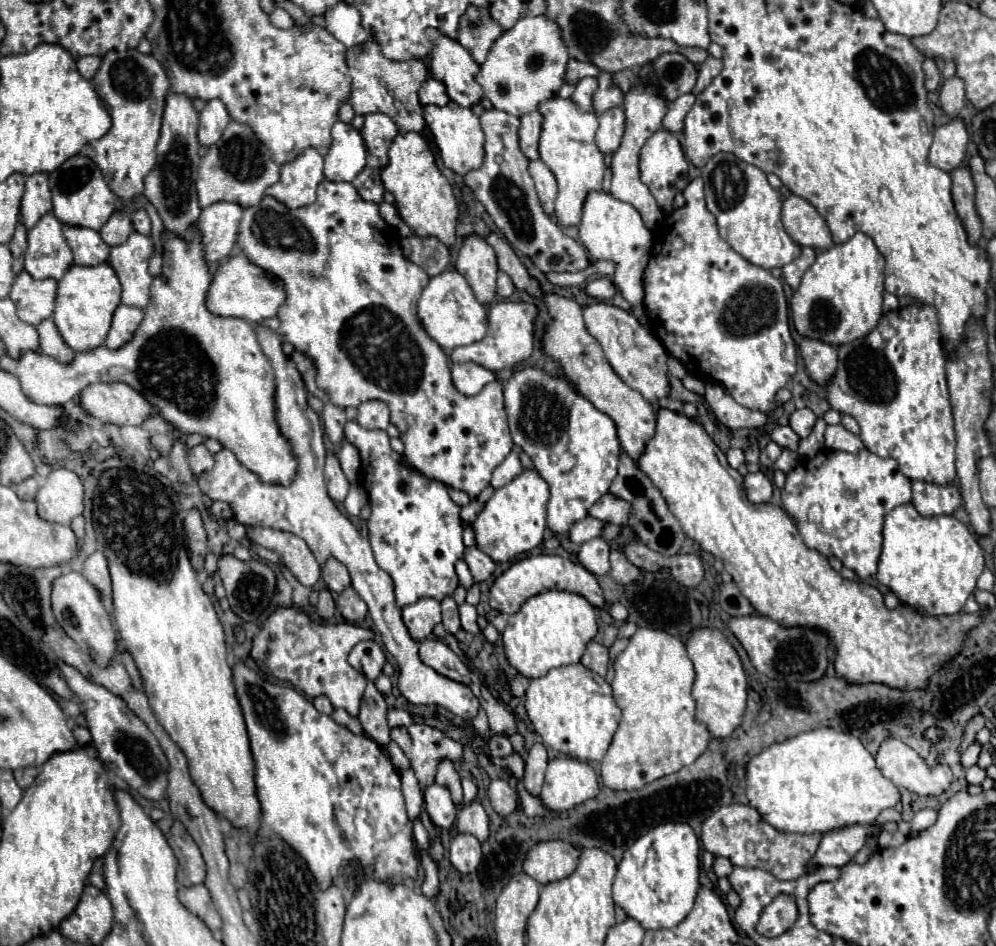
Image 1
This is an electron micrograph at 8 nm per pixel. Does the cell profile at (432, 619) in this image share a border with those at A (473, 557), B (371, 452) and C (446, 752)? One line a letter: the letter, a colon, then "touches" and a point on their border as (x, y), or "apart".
A: apart
B: touches (421, 598)
C: apart

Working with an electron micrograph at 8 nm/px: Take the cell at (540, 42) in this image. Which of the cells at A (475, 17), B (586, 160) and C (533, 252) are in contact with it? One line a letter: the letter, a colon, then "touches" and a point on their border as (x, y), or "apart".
A: touches (491, 47)
B: touches (545, 100)
C: touches (506, 112)

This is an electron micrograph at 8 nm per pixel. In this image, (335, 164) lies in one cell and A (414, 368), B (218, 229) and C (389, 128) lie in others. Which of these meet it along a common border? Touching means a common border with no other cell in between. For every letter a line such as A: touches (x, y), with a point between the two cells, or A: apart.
A: touches (337, 181)
B: apart
C: touches (363, 141)

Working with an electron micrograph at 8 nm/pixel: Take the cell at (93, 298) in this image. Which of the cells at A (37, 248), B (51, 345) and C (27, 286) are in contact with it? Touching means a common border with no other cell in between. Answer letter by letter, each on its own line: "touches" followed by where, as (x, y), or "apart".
A: touches (64, 272)
B: touches (62, 336)
C: touches (54, 300)

